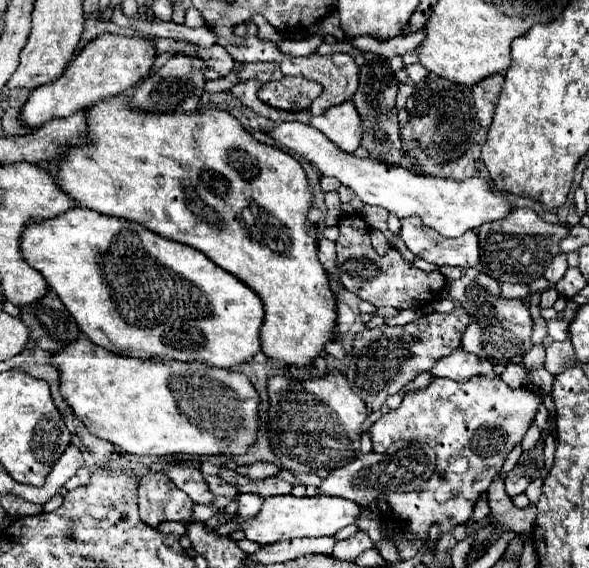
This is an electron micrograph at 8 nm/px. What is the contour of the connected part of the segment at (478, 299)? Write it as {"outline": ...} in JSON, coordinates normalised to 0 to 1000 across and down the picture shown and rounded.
{"outline":[[[791,474],[784,491],[761,498],[757,523],[781,537],[801,555],[798,576],[784,590],[784,614],[805,621],[822,632],[846,632],[849,643],[883,639],[890,621],[903,611],[900,586],[903,586],[903,558],[896,533],[890,526],[859,526],[849,519],[849,498],[832,491],[832,484],[815,481],[808,474]]]}

